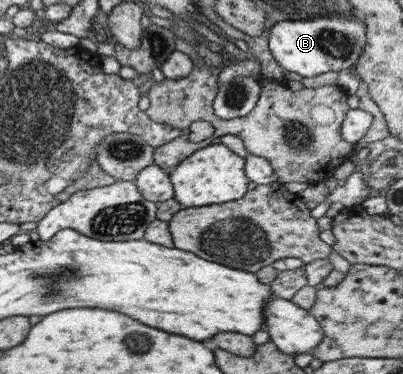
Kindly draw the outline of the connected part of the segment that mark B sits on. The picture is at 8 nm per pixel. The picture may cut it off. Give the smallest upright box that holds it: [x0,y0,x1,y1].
[268,16,366,77]

